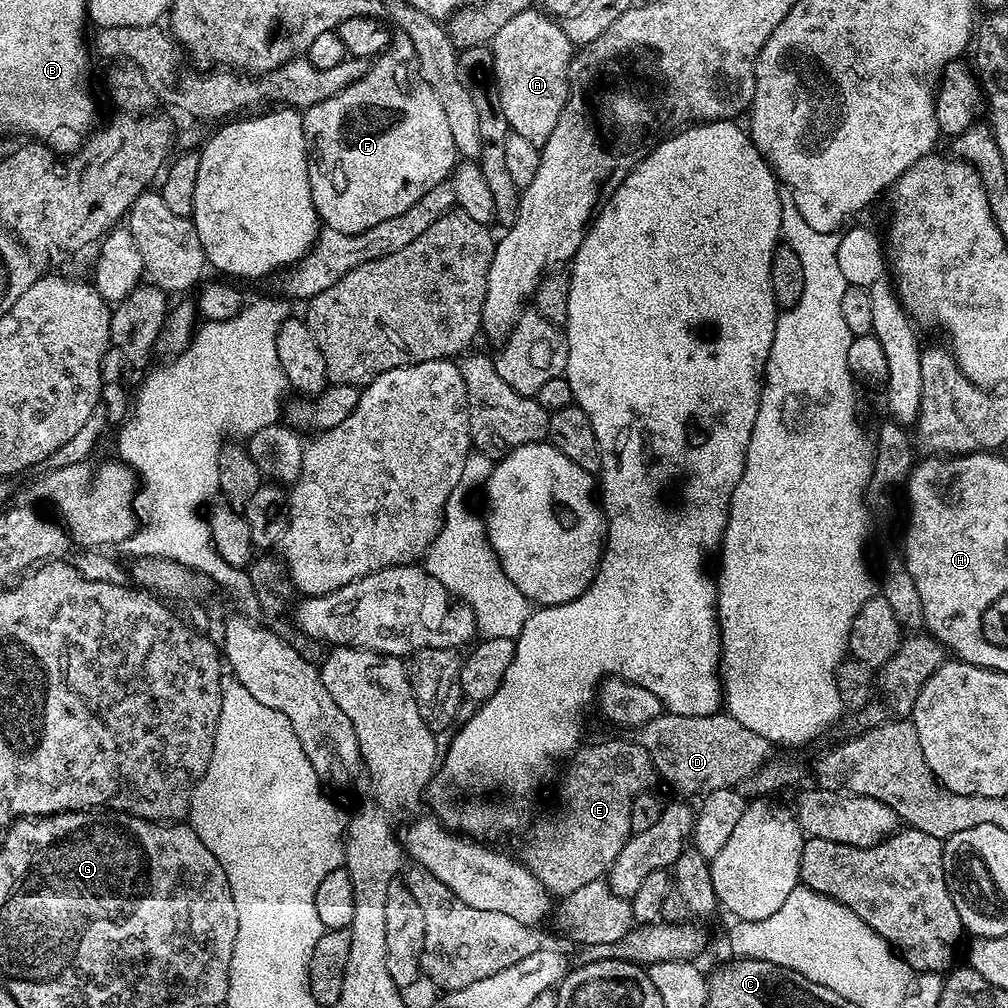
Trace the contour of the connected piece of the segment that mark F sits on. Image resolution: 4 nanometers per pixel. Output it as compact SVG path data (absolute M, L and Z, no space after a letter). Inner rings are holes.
M402 31L395 35L388 56L386 52L375 57L362 79L334 94L334 98L326 98L326 102L318 102L302 112L304 141L308 144L308 181L316 214L323 227L342 234L365 232L378 226L378 222L386 222L386 218L406 214L428 188L445 183L458 162L445 111L430 86L418 79L414 43ZM364 94L413 94L415 102L422 104L422 112L392 100L367 100Z

